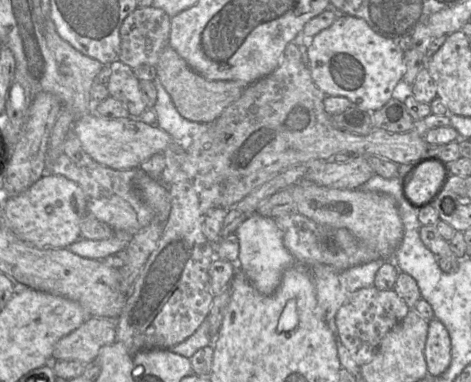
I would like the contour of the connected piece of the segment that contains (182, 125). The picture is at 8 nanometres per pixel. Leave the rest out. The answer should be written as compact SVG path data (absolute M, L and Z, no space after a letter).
M157 76L153 82L157 89L157 101L154 107L147 107L138 117L130 115L129 119L140 120L152 126L158 126L167 132L174 141L185 135L197 133L202 123L189 121L181 116L160 78Z

